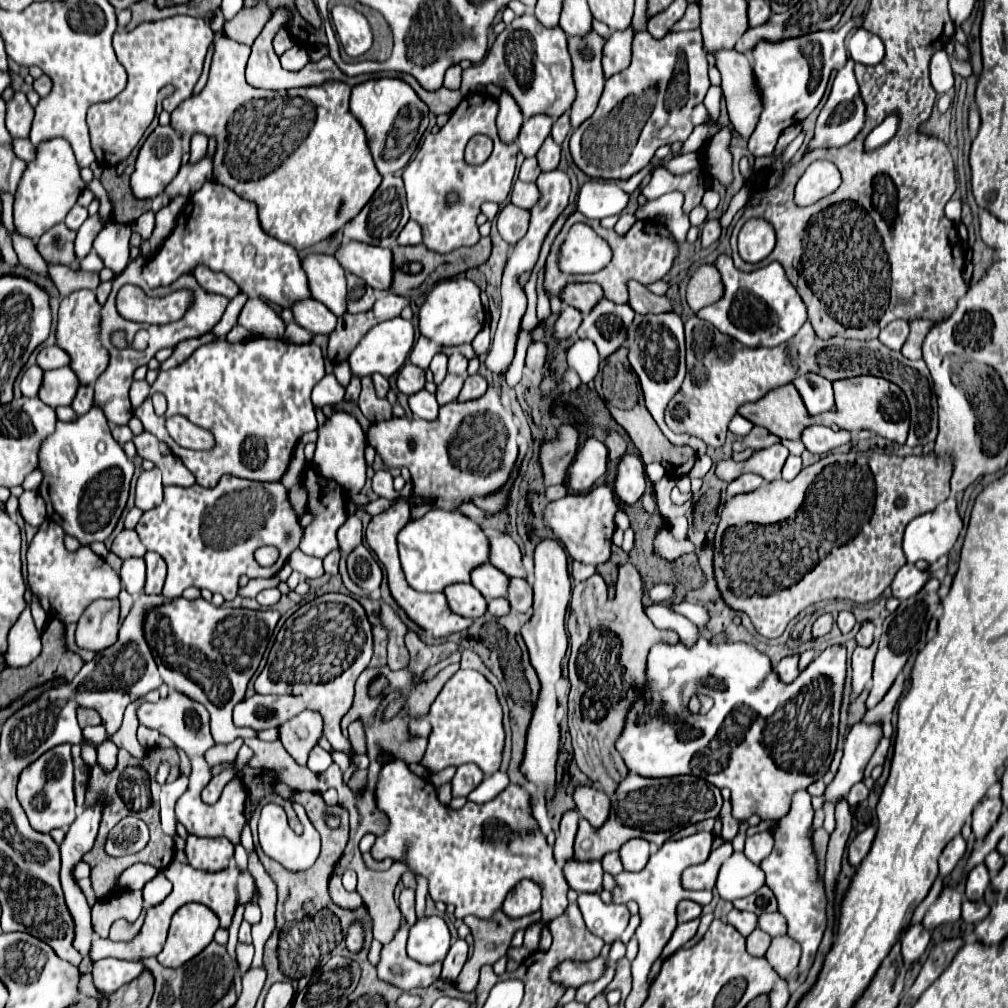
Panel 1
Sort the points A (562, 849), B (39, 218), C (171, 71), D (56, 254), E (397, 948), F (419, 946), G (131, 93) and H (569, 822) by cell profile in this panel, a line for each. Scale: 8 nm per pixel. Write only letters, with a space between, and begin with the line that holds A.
A H
B
C G
D
E
F

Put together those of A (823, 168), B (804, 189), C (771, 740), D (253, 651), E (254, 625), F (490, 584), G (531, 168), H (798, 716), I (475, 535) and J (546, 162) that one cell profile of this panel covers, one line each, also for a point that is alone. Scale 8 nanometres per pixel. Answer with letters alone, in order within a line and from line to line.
A B
C H
D E
F
G
I
J

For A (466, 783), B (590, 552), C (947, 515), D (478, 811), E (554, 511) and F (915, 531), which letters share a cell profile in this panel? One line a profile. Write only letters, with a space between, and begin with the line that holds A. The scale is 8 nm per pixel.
A
B E
C F
D

